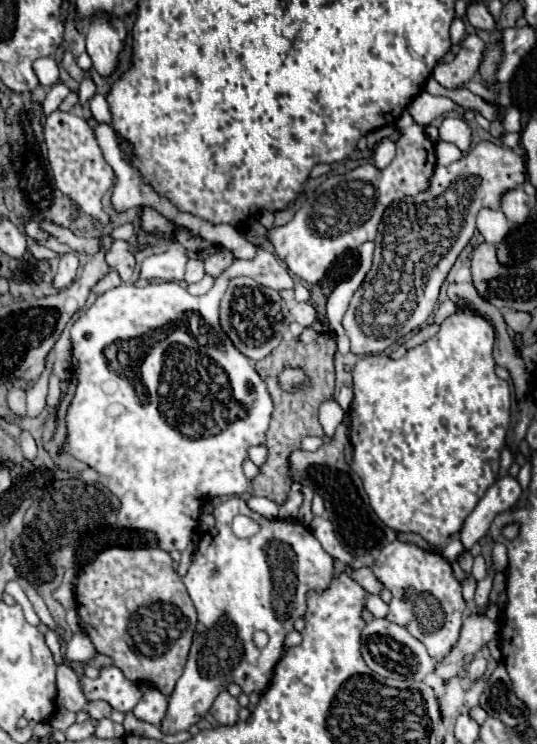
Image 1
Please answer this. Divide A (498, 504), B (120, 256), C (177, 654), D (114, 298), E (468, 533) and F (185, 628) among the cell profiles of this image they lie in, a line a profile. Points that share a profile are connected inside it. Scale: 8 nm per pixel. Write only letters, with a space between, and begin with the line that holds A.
A E
B
C F
D

